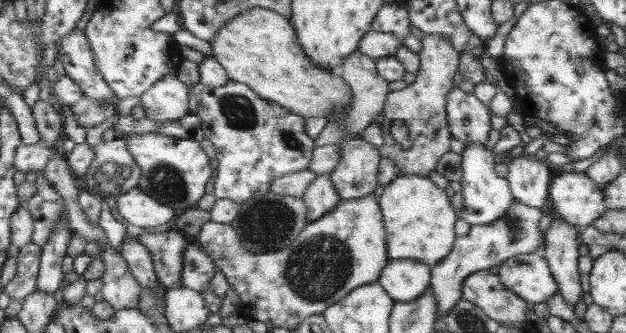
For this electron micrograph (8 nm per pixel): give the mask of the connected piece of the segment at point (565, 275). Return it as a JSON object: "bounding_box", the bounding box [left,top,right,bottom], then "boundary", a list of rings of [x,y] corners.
{"bounding_box":[542,210,584,305],"boundary":[[[553,210],[555,219],[544,237],[542,256],[558,285],[558,292],[568,305],[576,305],[584,290],[579,275],[579,234],[577,227],[565,223]]]}

